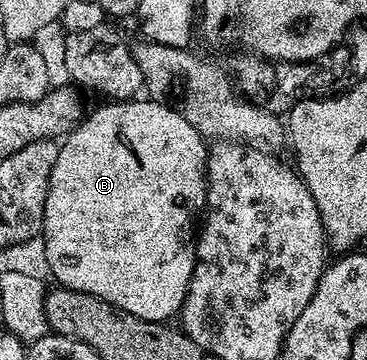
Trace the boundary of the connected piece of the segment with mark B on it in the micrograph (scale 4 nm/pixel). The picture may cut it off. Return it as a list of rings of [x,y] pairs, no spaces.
[[[149,97],[133,98],[131,101],[108,101],[105,107],[89,114],[60,143],[58,161],[54,161],[54,169],[50,173],[50,185],[46,193],[44,206],[44,259],[52,270],[55,282],[61,287],[69,287],[82,293],[90,293],[102,301],[112,303],[118,309],[130,313],[134,317],[142,317],[146,321],[163,323],[171,320],[179,312],[180,306],[190,285],[190,277],[196,264],[196,245],[194,227],[192,231],[192,214],[203,212],[208,198],[208,147],[204,136],[198,134],[194,125],[186,121],[179,111],[165,103],[156,103]]]

